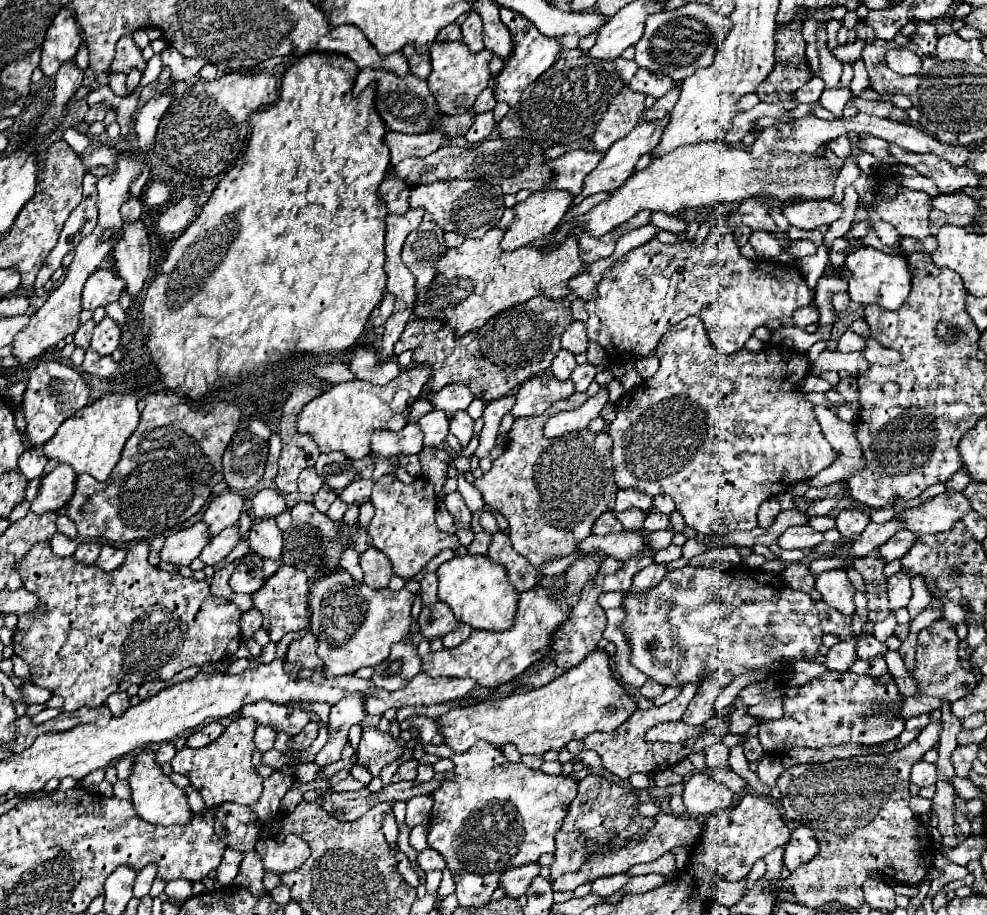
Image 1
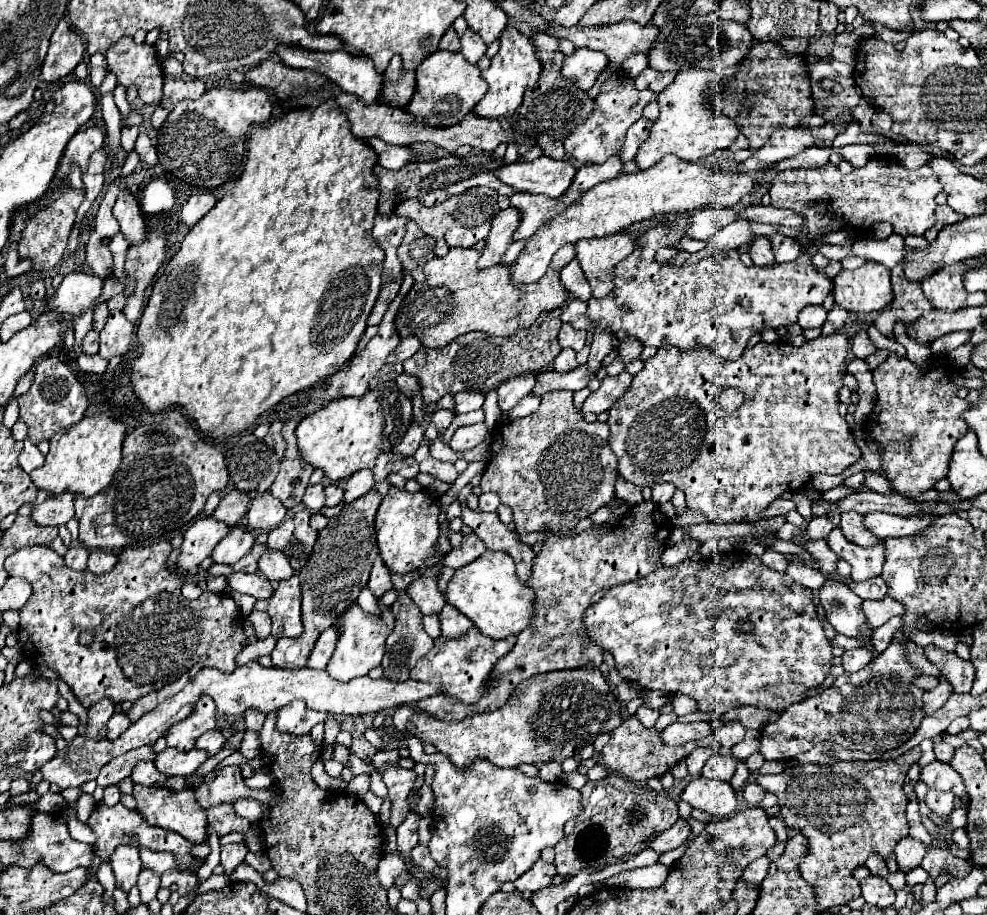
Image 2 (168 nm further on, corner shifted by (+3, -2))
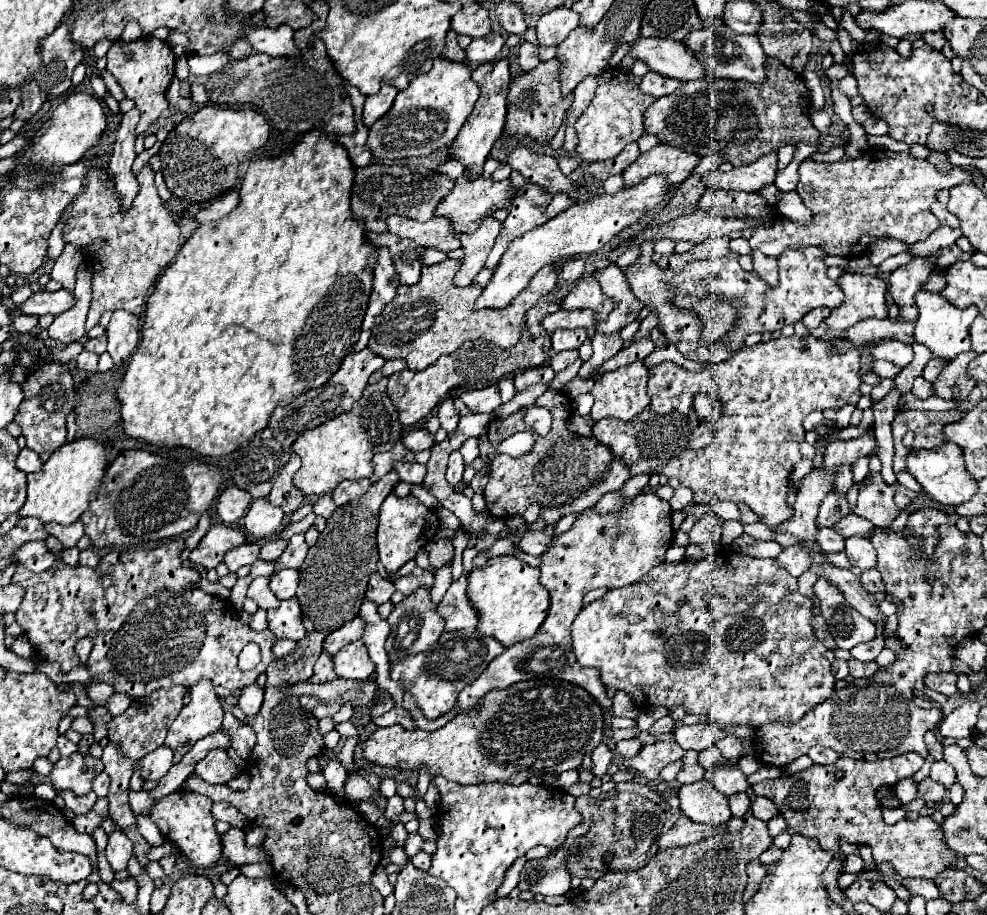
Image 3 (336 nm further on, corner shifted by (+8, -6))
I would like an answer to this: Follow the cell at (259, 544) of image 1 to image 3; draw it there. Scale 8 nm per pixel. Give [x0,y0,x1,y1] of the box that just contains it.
[270,570,298,600]

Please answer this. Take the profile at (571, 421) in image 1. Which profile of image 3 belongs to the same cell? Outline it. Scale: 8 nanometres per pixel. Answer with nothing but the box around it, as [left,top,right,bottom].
[590,362,648,420]

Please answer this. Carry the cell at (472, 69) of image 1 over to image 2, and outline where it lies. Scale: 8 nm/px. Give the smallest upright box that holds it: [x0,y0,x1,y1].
[405,50,487,128]

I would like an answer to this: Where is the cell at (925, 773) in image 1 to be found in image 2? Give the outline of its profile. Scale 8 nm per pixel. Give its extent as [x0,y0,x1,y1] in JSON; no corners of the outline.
[921,762,965,796]

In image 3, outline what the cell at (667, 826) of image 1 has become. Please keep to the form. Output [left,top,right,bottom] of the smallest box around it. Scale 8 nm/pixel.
[658,816,718,850]

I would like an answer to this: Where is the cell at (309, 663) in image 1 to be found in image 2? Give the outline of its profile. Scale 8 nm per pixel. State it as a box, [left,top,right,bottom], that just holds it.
[309,626,341,668]

